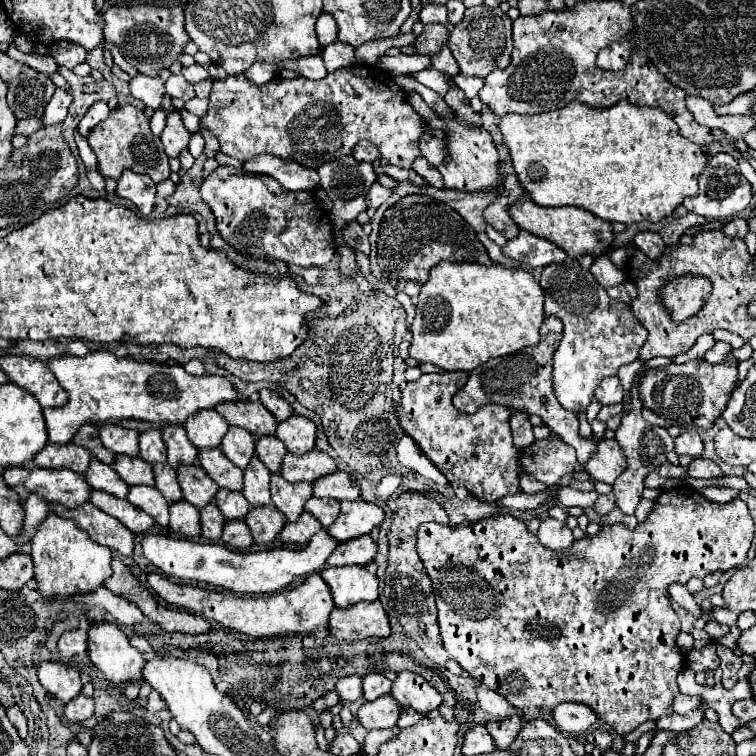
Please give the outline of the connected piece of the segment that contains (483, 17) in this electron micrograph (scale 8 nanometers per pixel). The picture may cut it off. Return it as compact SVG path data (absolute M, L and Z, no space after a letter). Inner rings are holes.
M474 6L464 12L464 18L460 24L454 26L450 32L448 48L452 50L460 72L466 76L486 78L494 70L504 70L510 64L510 52L512 52L512 20L506 12L500 8L490 6Z

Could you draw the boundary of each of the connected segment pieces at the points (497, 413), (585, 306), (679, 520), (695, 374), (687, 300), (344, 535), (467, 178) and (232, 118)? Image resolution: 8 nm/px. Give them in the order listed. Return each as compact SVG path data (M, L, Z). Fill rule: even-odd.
M466 372L422 374L416 382L406 384L402 390L402 406L398 406L396 412L404 432L414 438L450 484L464 486L478 500L494 504L502 496L520 490L518 450L512 444L508 424L510 412L502 404L486 404L476 414L458 412L452 404L452 396L466 380Z
M566 258L560 264L548 264L542 270L540 286L546 296L546 316L558 316L564 324L564 338L554 354L554 394L566 410L578 414L588 408L594 398L594 390L604 378L616 376L620 366L638 358L648 332L632 314L630 306L612 300L596 282L592 272L584 270L578 260Z
M684 484L684 486L678 486L674 490L662 492L658 496L658 500L654 502L654 508L652 508L648 520L644 524L638 524L634 530L628 530L622 524L612 524L612 526L602 528L602 532L598 536L588 536L588 538L576 540L574 546L570 550L564 550L564 552L554 552L554 550L544 548L538 542L538 538L528 532L526 524L522 520L510 516L510 514L490 516L486 520L480 520L476 524L468 524L468 526L440 526L436 522L422 524L418 530L416 548L418 548L420 560L426 566L428 576L432 580L432 588L434 588L434 596L436 596L436 604L438 604L438 624L440 624L444 648L472 678L476 678L482 684L486 684L488 688L496 690L512 706L516 706L520 710L524 710L524 706L526 708L542 706L542 708L552 710L552 708L556 708L556 704L562 704L562 702L588 704L600 716L600 720L604 720L608 726L612 726L614 732L626 736L626 734L634 732L642 722L657 721L666 712L672 712L672 700L678 696L676 676L684 668L684 664L682 664L684 656L682 656L680 648L676 646L676 636L680 634L680 620L668 602L668 586L672 582L684 584L694 576L704 578L716 570L724 572L724 570L738 568L746 560L752 538L754 538L752 516L748 514L748 508L742 500L732 500L728 504L716 504L716 502L710 502L704 496L700 496L688 484ZM608 598L628 598L628 600L622 606L612 608Z
M688 360L686 364L668 364L664 368L648 370L646 376L640 380L640 398L644 402L644 408L650 408L658 416L672 418L676 424L682 426L696 426L696 428L710 428L720 414L724 412L732 390L736 388L738 380L738 362L718 362L718 364L708 364L704 360Z
M680 276L678 280L666 284L662 300L672 312L672 318L682 322L702 308L704 300L710 296L710 290L712 284L704 276Z
M356 500L356 502L342 502L340 516L336 522L328 528L328 532L338 540L346 542L356 536L370 534L372 528L380 526L384 522L384 510L376 504Z
M458 118L454 122L446 122L450 128L450 136L446 138L448 142L448 156L450 162L448 166L440 166L440 174L444 176L444 186L452 190L464 190L464 192L482 192L482 190L496 190L504 192L504 178L498 170L498 150L492 142L492 136L486 130L478 128L466 128L460 124Z
M362 64L340 68L336 72L330 72L322 80L274 78L262 86L246 80L244 74L214 80L208 112L202 116L200 124L206 126L220 140L222 152L232 158L244 162L260 154L272 154L284 160L294 160L306 168L320 168L320 164L326 164L328 160L350 156L352 148L360 140L374 142L382 158L386 158L390 164L412 168L414 158L420 156L418 140L426 128L426 122L414 112L414 108L406 100L406 94L396 86L394 78L380 68Z

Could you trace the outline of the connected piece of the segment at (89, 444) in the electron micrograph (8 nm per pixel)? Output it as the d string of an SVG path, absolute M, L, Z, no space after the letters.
M84 424L78 432L76 432L76 436L74 436L74 440L72 440L74 444L78 444L78 446L84 446L84 448L88 448L92 454L94 454L94 458L98 458L100 462L104 462L104 464L112 464L114 462L114 454L112 452L108 452L102 444L100 444L100 436L98 436L98 428L96 426L92 426L92 424Z

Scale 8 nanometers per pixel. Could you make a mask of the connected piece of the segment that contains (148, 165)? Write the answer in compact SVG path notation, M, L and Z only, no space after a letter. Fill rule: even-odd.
M132 104L118 106L116 110L110 112L110 116L104 122L100 122L96 128L92 128L92 132L88 134L88 144L98 158L102 176L110 176L110 178L118 180L122 170L130 168L138 174L150 174L150 178L154 182L170 178L170 164L168 164L168 156L164 152L160 138L156 138L150 132L148 116Z

